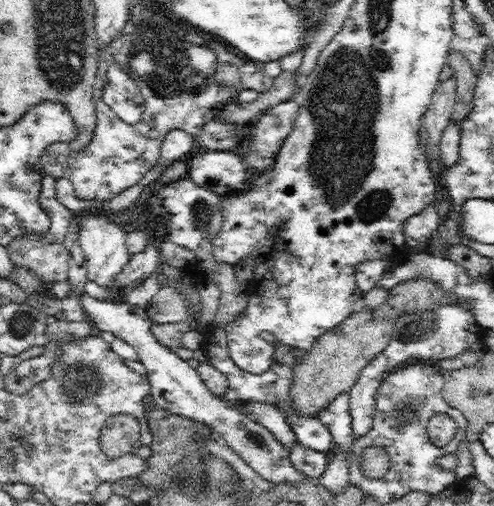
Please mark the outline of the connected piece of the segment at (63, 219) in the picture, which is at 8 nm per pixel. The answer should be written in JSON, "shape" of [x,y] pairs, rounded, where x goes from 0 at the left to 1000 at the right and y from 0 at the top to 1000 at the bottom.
{"shape":[[[89,344],[83,354],[83,379],[79,385],[79,405],[87,417],[99,425],[101,449],[95,460],[89,460],[89,472],[99,480],[126,482],[140,457],[148,423],[128,401],[115,395],[113,352],[99,344]]]}

